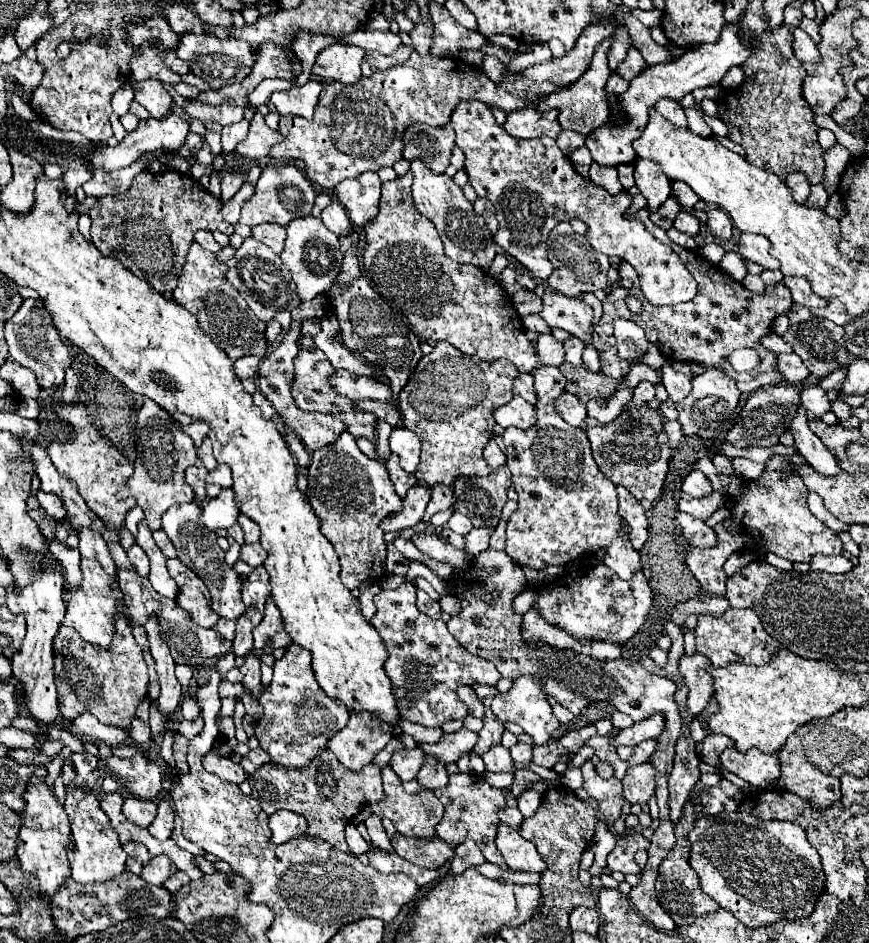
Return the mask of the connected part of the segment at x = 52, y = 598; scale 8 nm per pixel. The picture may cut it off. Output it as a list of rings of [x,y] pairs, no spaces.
[[[47,566],[47,568],[41,568],[37,580],[31,582],[29,586],[19,588],[13,582],[5,590],[7,590],[7,606],[9,606],[9,610],[13,614],[23,614],[25,620],[27,620],[27,636],[23,640],[23,646],[11,658],[13,676],[23,682],[29,714],[43,728],[43,734],[37,736],[39,740],[37,740],[37,744],[31,750],[11,750],[9,756],[15,762],[19,762],[19,764],[45,766],[49,762],[49,758],[37,754],[37,748],[41,748],[41,742],[47,740],[45,738],[47,736],[47,730],[49,730],[49,726],[55,722],[55,718],[59,714],[59,708],[57,708],[57,704],[59,704],[57,702],[57,688],[55,688],[55,680],[53,680],[53,636],[57,636],[57,630],[59,630],[59,626],[63,622],[63,616],[65,616],[65,604],[61,600],[63,574],[55,566]]]

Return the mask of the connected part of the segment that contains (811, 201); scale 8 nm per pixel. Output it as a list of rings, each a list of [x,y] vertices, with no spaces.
[[[813,186],[811,196],[807,198],[807,204],[815,206],[815,208],[825,208],[827,200],[829,200],[829,194],[825,192],[825,188],[823,186]]]

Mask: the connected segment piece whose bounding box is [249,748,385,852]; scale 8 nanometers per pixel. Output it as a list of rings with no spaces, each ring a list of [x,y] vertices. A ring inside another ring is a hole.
[[[323,748],[321,754],[309,762],[309,768],[281,768],[281,764],[273,762],[263,764],[253,774],[249,774],[249,784],[251,796],[259,802],[263,812],[273,814],[277,810],[293,810],[307,818],[309,836],[321,838],[343,852],[349,852],[343,836],[345,826],[353,822],[353,818],[367,804],[375,804],[385,798],[381,770],[377,766],[367,764],[359,772],[353,772],[345,768],[327,748]]]

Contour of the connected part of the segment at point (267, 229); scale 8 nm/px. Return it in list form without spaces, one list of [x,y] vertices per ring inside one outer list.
[[[259,224],[253,228],[251,236],[263,244],[267,244],[275,254],[281,254],[283,250],[283,240],[285,240],[285,228],[277,224]]]

